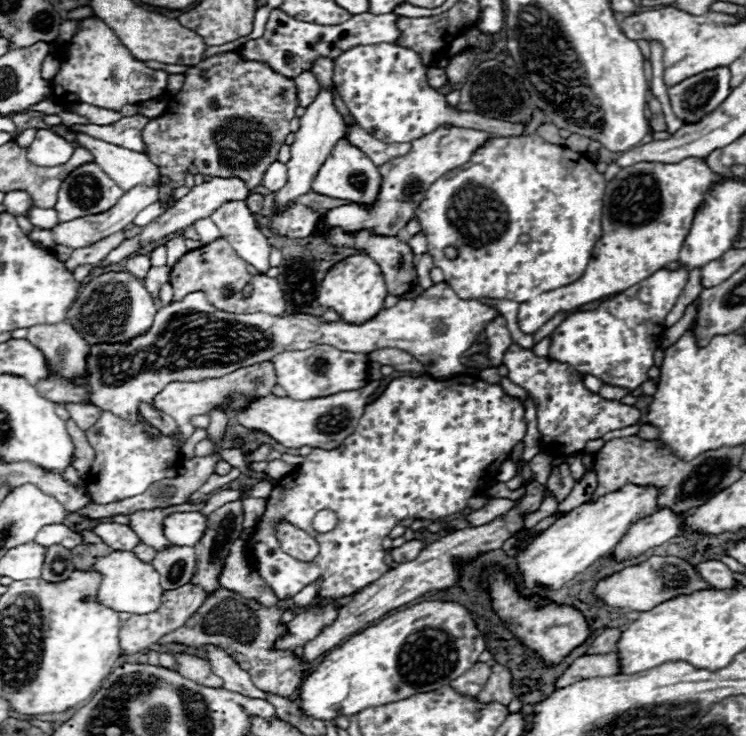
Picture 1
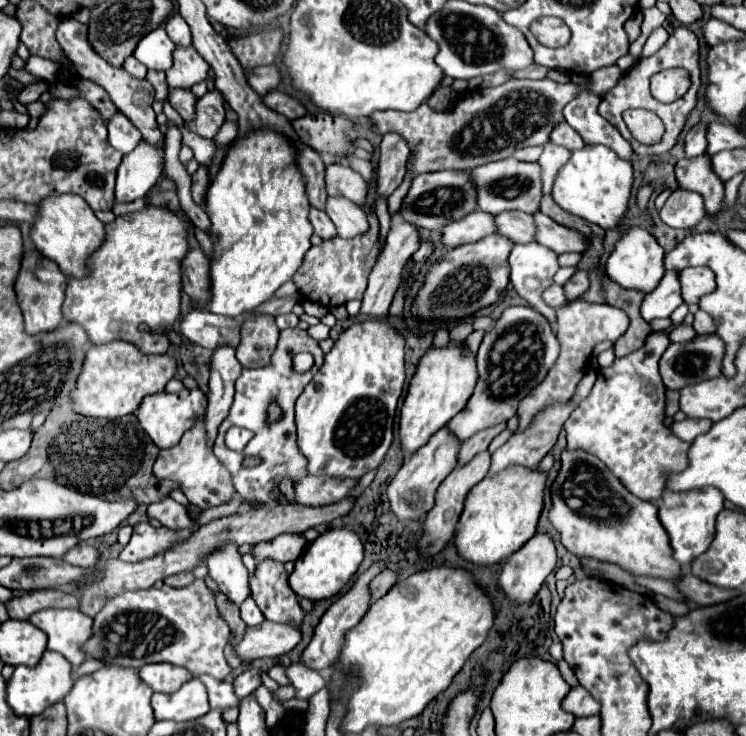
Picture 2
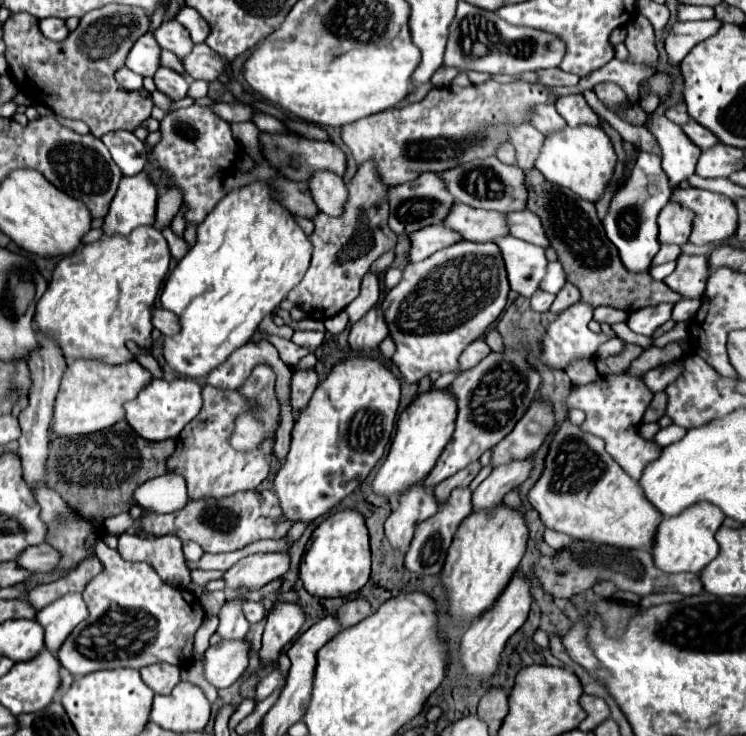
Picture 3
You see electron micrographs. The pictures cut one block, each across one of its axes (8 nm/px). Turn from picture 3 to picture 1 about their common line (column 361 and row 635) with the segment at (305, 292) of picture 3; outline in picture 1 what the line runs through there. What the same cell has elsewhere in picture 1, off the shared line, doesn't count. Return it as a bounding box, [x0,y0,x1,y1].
[164,586,304,698]

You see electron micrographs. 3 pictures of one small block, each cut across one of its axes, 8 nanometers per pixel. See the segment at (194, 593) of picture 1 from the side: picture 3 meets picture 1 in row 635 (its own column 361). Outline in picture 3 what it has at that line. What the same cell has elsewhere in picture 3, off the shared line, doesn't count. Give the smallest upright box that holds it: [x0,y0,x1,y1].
[342,80,556,186]

